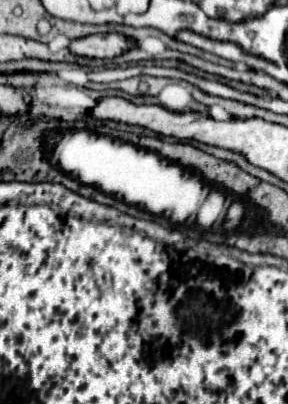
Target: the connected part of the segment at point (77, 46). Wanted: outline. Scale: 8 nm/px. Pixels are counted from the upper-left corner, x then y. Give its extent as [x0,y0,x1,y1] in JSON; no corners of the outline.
[70,33,134,59]

